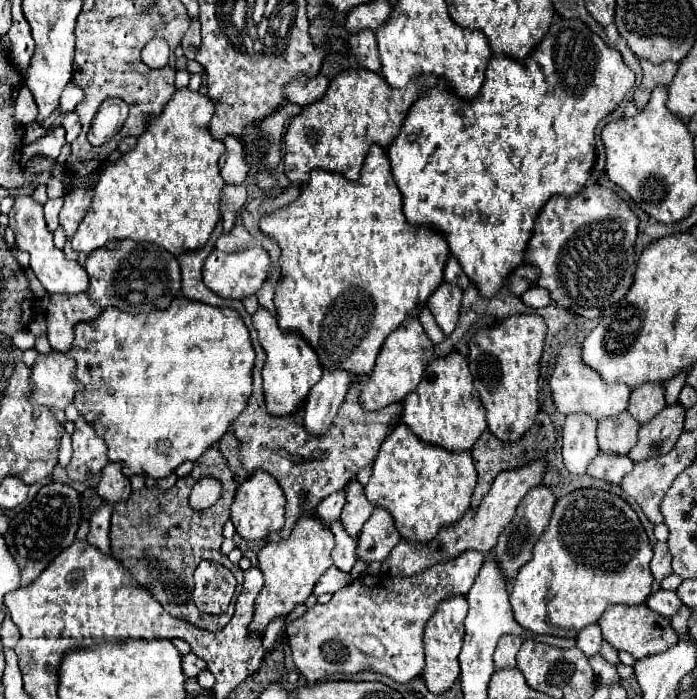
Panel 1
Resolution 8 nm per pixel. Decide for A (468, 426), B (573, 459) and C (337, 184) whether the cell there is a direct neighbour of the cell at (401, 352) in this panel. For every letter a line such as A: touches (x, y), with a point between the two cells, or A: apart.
A: touches (420, 380)
B: apart
C: touches (383, 343)

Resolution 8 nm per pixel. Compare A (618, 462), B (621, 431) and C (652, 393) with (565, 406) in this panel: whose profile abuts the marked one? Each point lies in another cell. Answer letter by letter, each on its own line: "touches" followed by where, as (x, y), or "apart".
A: apart
B: touches (612, 416)
C: touches (629, 399)

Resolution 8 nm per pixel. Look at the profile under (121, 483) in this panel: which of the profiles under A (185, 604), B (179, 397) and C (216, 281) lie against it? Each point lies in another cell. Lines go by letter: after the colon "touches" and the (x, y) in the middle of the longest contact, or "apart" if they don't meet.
A: touches (123, 500)
B: touches (122, 467)
C: apart

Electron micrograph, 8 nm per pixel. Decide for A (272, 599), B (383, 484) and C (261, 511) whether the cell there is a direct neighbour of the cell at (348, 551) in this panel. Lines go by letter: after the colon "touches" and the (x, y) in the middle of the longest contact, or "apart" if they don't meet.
A: touches (334, 545)
B: apart
C: apart

